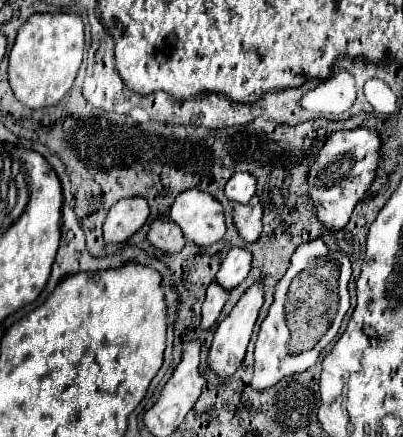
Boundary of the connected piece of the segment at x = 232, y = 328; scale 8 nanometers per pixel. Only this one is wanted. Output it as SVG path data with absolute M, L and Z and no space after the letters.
M254 283L244 293L244 297L236 303L236 307L228 313L228 317L216 327L216 333L214 333L214 339L212 339L212 345L210 345L210 353L208 353L208 367L218 377L230 377L240 367L240 363L244 359L244 353L246 353L246 347L248 347L248 341L250 341L250 335L252 335L252 329L254 329L254 323L258 319L258 311L264 303L262 295L264 295L262 285Z

